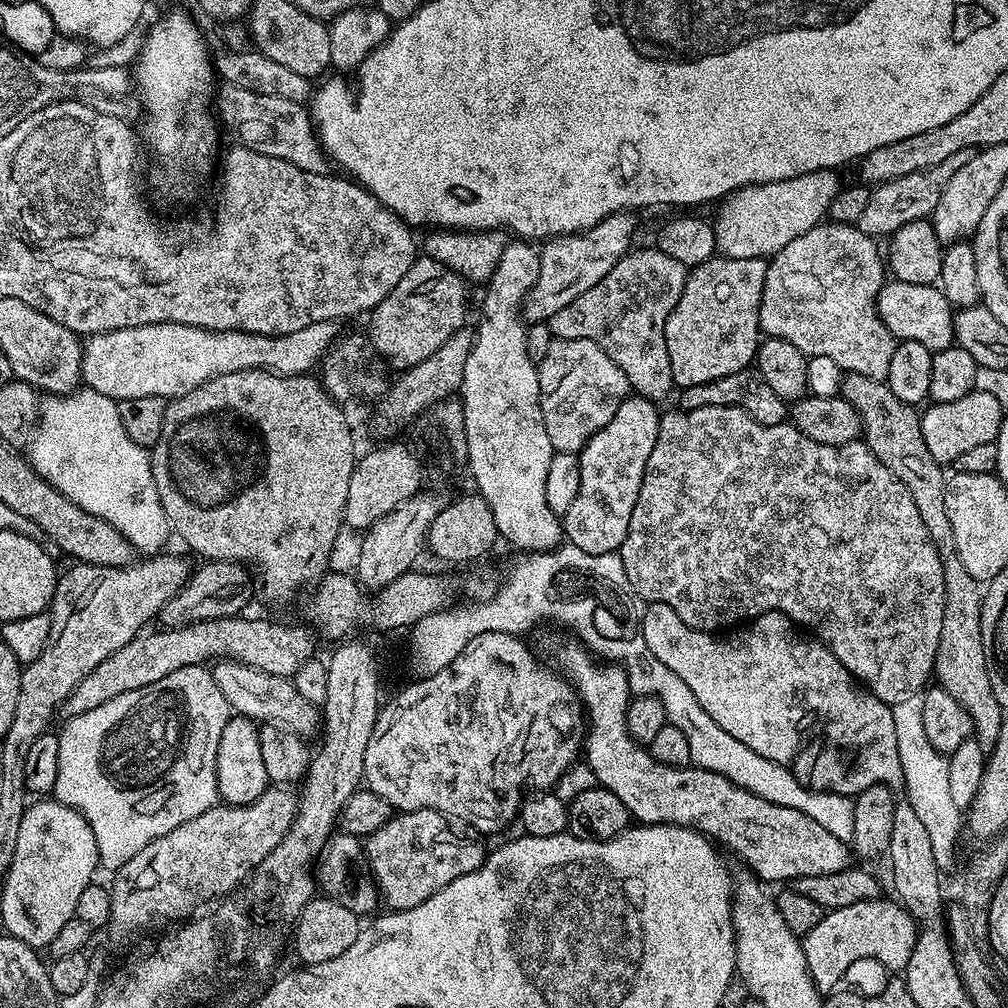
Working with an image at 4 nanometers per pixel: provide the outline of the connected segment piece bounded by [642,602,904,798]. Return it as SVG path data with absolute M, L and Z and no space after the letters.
M666 602L645 603L643 610L642 638L646 638L646 646L650 646L650 654L654 654L654 658L658 658L658 662L662 662L662 666L666 666L674 674L678 674L678 678L682 678L682 682L686 682L686 686L690 686L690 691L694 693L698 706L702 706L702 710L706 710L706 714L710 714L710 718L714 718L714 722L718 722L718 726L722 726L722 730L726 730L726 734L730 734L730 738L738 738L738 742L742 742L742 746L750 746L750 750L754 750L754 754L758 754L762 758L770 758L770 762L778 762L778 766L791 768L798 778L798 782L805 788L812 789L813 792L833 792L840 796L854 798L862 790L875 784L884 784L893 790L903 789L903 770L899 761L894 714L890 705L879 700L855 676L850 675L846 666L842 666L842 662L838 662L838 658L834 658L834 654L826 645L821 644L811 635L802 634L801 629L792 623L790 617L784 616L781 612L767 612L727 634L713 634L686 626L686 622L682 622L682 618L678 618L678 614L674 614L674 610L670 610L670 606L666 606Z

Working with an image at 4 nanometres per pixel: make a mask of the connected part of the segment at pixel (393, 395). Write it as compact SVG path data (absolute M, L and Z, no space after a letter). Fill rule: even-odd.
M461 330L446 338L430 358L418 362L412 368L405 368L400 376L391 381L388 391L379 397L376 408L376 432L380 438L396 438L400 431L407 429L417 416L421 416L430 406L455 397L459 393L466 374L466 358L472 349L473 333Z

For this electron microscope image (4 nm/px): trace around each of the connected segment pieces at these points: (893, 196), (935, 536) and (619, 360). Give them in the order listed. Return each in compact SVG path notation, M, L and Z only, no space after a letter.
M973 149L958 150L958 154L950 154L946 162L938 162L938 166L930 166L930 170L914 170L914 174L906 174L902 178L894 178L885 184L877 184L870 191L870 202L862 214L858 227L867 236L873 238L891 237L906 222L926 220L938 206L938 198L942 198L942 190L950 178L954 178L954 170L966 166L970 162Z
M849 372L841 379L840 395L850 401L860 416L863 443L867 444L868 449L878 458L878 462L882 462L886 470L890 470L890 474L898 478L898 482L902 482L906 490L910 490L910 498L914 498L914 506L918 506L918 514L922 514L922 522L936 544L946 578L946 610L942 612L942 638L938 638L936 661L932 667L934 680L939 687L946 690L946 694L950 694L950 698L954 698L954 702L962 706L962 710L966 710L966 714L970 714L974 738L980 744L980 749L987 754L998 742L998 730L1002 730L1006 712L1000 707L998 698L994 698L994 690L990 686L990 674L986 666L986 654L982 646L980 625L982 584L967 572L966 566L962 566L962 558L958 558L958 550L954 546L954 530L950 530L950 518L946 518L945 469L936 461L934 454L926 450L926 442L922 442L921 413L913 405L902 402L902 398L894 398L894 394L888 389L884 380L875 380L873 376Z
M655 246L629 251L586 294L574 298L570 306L562 306L554 318L546 321L557 340L589 340L594 342L626 374L628 387L635 395L661 402L674 392L670 354L666 350L666 318L678 306L689 269L682 262L662 254Z

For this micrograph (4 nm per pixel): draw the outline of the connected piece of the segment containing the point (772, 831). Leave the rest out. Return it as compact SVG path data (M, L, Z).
M567 638L556 648L556 660L559 671L570 681L573 688L576 689L580 703L586 709L586 739L582 745L583 759L588 759L588 768L596 775L595 783L601 788L610 790L614 794L618 794L618 799L622 802L622 806L626 806L629 817L633 821L639 822L641 825L647 826L650 824L677 824L680 828L694 828L698 832L703 832L705 836L716 841L719 845L725 844L738 859L744 863L743 867L751 872L757 880L761 882L769 882L768 880L785 880L791 882L797 880L799 876L817 876L818 874L834 874L838 870L849 867L850 848L845 841L838 839L830 834L830 830L826 830L826 826L818 826L818 822L814 822L814 818L810 818L806 814L802 814L802 810L794 810L790 806L778 806L774 802L766 802L766 798L758 798L758 794L754 794L750 790L740 788L734 782L730 782L730 778L726 778L717 772L711 772L705 768L697 768L689 766L687 768L671 768L662 762L658 762L651 754L649 754L647 747L636 741L636 739L629 734L626 726L626 710L628 709L628 702L630 693L628 691L628 675L624 673L623 668L615 662L605 662L603 659L597 658L589 649L585 648L583 644L577 642L575 639Z

